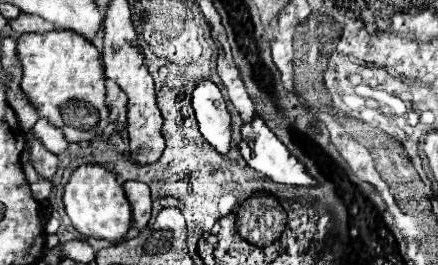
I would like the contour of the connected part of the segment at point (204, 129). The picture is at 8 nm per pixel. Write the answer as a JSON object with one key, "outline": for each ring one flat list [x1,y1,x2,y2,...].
{"outline":[[210,79,198,81,192,93,192,107,204,139,222,155,230,149,230,113,216,83]]}

